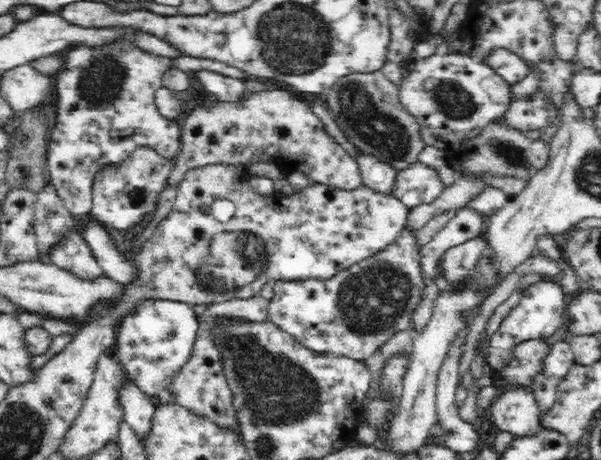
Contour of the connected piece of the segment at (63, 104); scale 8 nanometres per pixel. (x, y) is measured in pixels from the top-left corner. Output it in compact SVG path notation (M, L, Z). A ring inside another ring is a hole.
M117 43L110 47L86 47L84 45L73 46L65 54L66 66L62 68L55 76L55 96L57 98L57 109L55 110L54 122L50 128L51 141L47 150L47 165L50 174L50 181L56 185L56 193L64 199L66 208L70 210L74 218L84 218L86 214L90 213L93 207L92 188L94 180L98 172L106 166L117 164L119 165L123 160L126 160L134 150L138 147L150 147L152 150L158 152L160 156L173 160L181 148L181 128L179 127L179 120L168 120L166 117L161 116L157 107L154 105L154 93L157 88L162 87L161 78L162 74L168 70L173 62L170 58L163 56L156 56L148 54L143 50L130 43Z

